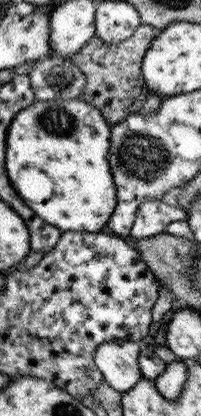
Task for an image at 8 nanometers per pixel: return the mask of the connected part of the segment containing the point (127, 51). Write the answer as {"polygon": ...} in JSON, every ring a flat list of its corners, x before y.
{"polygon":[[141,24,131,37,119,43,107,44,93,36,79,53,69,59,87,78,83,100,99,109,109,124,114,125,126,119,128,115,140,111,149,93,153,93,145,83,142,74,142,61,157,30]]}

